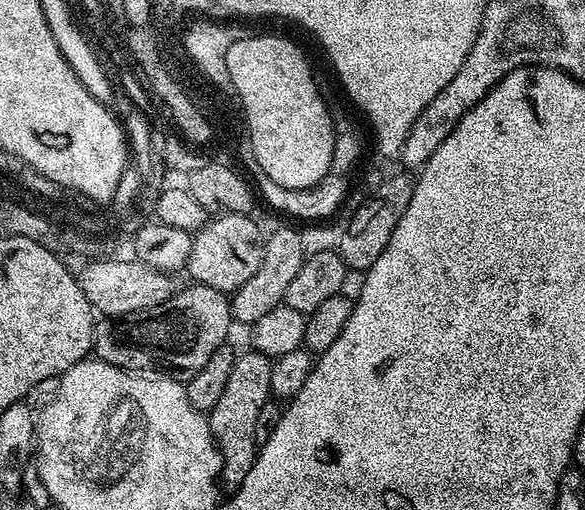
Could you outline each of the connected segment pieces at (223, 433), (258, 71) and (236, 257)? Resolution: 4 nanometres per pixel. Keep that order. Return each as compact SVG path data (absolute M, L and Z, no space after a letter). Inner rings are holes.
M247 350L237 355L234 366L230 370L230 378L226 378L226 386L222 395L211 412L207 413L208 425L212 436L216 439L216 448L222 458L220 484L225 493L236 492L246 482L246 474L256 461L258 445L254 438L254 422L258 422L258 410L269 403L272 391L270 390L270 370L272 360L255 350Z
M241 35L230 50L226 50L226 70L230 80L236 84L242 103L246 106L246 135L252 143L252 157L255 167L261 168L278 186L287 188L309 188L317 184L332 171L334 138L337 129L332 129L332 116L328 104L312 77L312 68L304 57L304 52L292 40L284 36Z
M233 212L220 214L209 219L208 223L192 237L192 249L190 250L190 258L186 269L187 275L192 275L191 279L197 284L205 284L225 294L238 291L242 282L247 282L258 271L258 266L262 266L265 237L262 232L260 236L260 228L252 219L251 215L239 216Z

